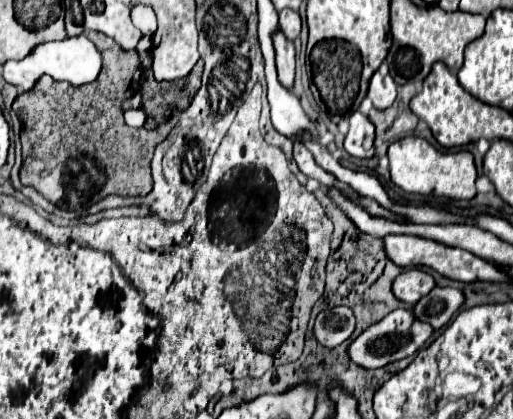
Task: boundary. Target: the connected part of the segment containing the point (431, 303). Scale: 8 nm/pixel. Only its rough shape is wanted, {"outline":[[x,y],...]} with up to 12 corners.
{"outline":[[435,288],[413,312],[435,330],[465,304],[459,288]]}

